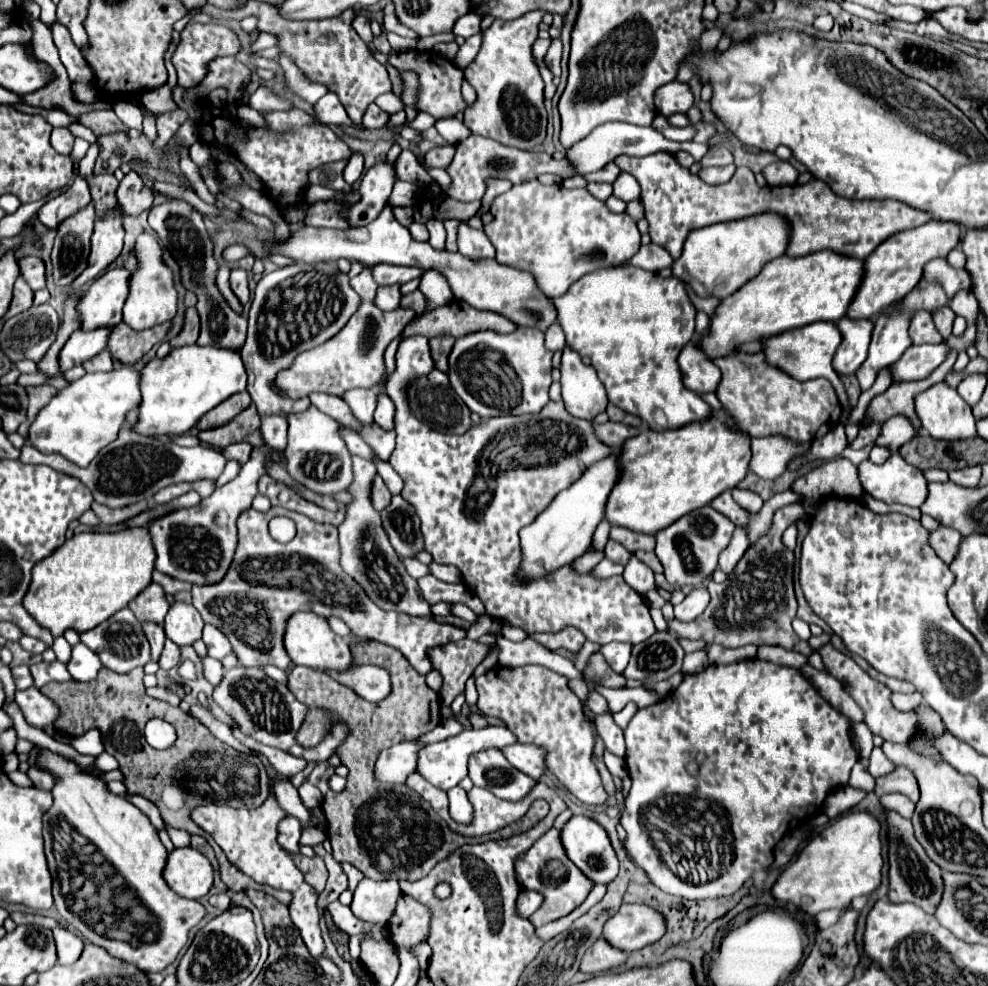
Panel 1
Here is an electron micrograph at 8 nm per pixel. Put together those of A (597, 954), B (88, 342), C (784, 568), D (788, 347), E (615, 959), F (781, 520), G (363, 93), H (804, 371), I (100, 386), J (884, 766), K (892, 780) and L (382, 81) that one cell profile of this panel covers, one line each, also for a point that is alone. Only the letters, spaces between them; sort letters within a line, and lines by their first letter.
A E
B
C F
D H
G L
I
J
K

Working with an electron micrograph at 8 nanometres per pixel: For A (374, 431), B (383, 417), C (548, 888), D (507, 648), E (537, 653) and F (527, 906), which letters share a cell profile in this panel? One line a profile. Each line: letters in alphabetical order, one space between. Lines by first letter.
A
B
C
D E
F

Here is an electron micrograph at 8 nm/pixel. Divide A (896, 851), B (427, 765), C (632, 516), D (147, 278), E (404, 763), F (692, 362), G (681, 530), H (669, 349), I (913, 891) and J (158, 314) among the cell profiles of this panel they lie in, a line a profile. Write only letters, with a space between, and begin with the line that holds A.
A I
B
C
D J
E
F
G
H

